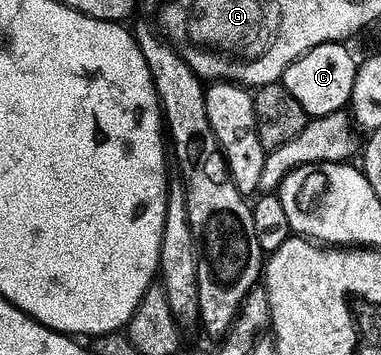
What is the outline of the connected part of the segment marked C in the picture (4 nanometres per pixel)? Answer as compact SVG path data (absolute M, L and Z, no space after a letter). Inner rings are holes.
M331 42L322 44L306 56L294 60L290 68L286 68L282 85L306 108L309 119L325 118L331 114L339 114L349 109L354 92L354 84L358 67L358 59L348 51L347 45Z

